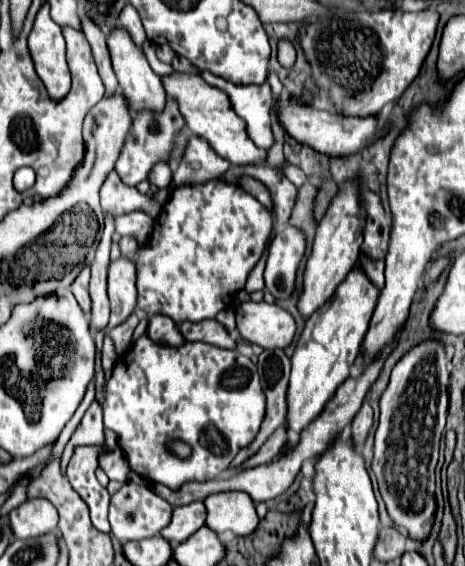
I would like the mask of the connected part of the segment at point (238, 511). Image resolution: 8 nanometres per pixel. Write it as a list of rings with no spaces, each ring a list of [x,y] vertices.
[[[241,491],[211,493],[203,503],[207,509],[205,525],[215,533],[231,531],[241,537],[253,533],[259,523],[253,501]]]

